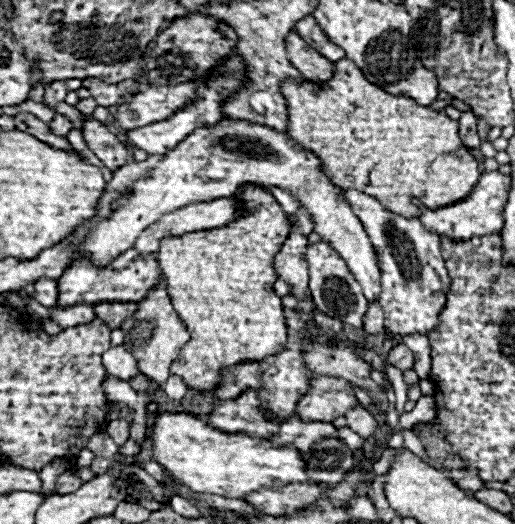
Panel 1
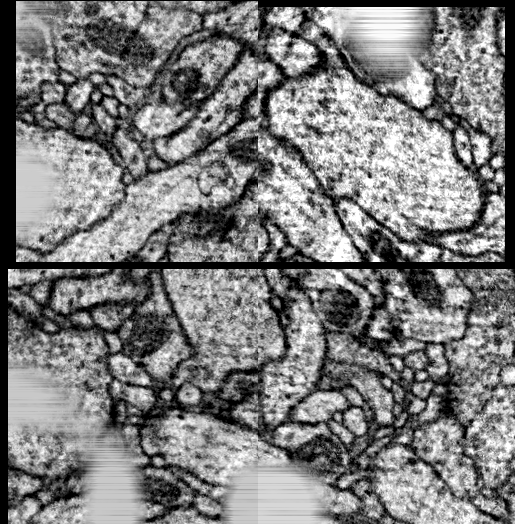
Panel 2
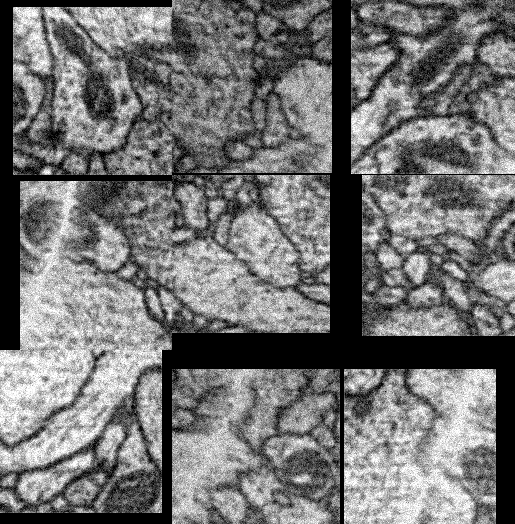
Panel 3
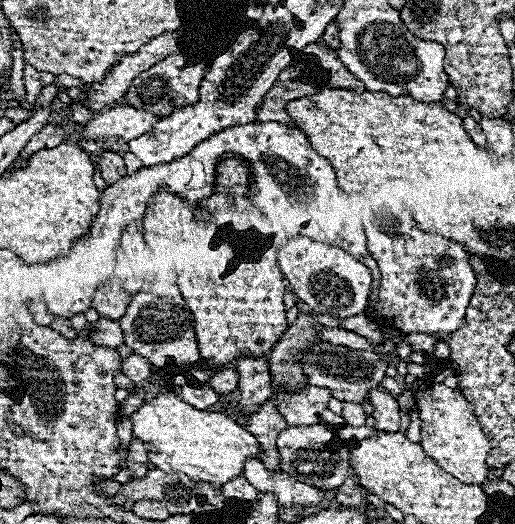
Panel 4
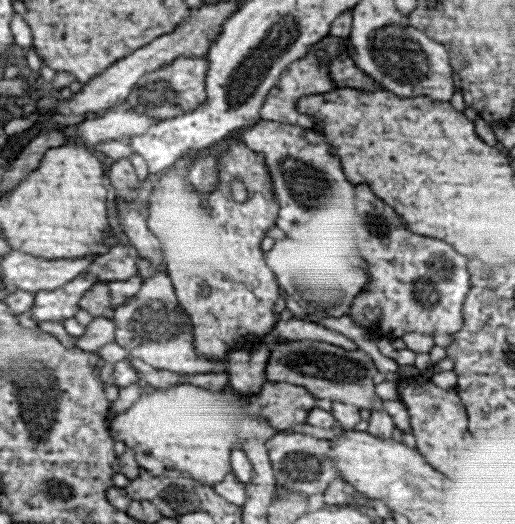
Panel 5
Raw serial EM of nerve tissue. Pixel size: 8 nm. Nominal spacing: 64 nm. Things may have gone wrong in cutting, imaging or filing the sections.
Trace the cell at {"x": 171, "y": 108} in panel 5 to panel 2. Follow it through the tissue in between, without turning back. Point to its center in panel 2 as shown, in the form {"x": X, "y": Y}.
{"x": 200, "y": 69}

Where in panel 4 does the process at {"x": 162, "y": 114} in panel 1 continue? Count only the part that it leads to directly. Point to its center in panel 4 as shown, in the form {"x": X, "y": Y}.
{"x": 125, "y": 123}

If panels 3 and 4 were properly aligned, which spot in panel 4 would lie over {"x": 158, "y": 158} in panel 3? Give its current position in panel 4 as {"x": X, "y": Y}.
{"x": 493, "y": 331}

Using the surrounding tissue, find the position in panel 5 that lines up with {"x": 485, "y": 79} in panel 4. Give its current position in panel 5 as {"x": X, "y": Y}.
{"x": 493, "y": 77}

